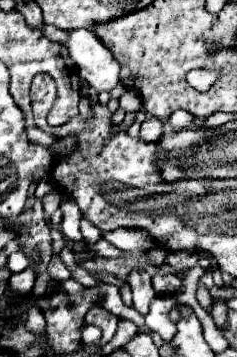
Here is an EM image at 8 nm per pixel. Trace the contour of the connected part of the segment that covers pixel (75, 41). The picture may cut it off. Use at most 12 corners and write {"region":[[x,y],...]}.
{"region":[[86,29],[66,43],[80,73],[96,91],[120,83],[110,49]]}

